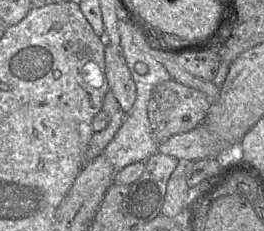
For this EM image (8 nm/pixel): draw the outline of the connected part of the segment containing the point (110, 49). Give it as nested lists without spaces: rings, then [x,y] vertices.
[[[106,44],[105,72],[109,90],[112,91],[125,114],[129,113],[136,100],[136,86],[130,69],[119,46]]]

